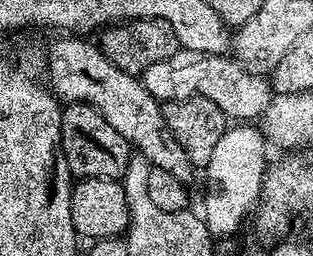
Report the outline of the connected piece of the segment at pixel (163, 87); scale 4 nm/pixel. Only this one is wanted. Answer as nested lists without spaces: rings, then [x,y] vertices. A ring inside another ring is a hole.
[[[177,50],[170,57],[159,58],[148,70],[140,74],[140,79],[148,94],[159,102],[167,100],[183,100],[189,96],[208,98],[208,102],[216,102],[220,110],[230,122],[254,122],[265,112],[271,97],[271,81],[257,76],[237,58],[223,54],[204,54],[196,50]]]

